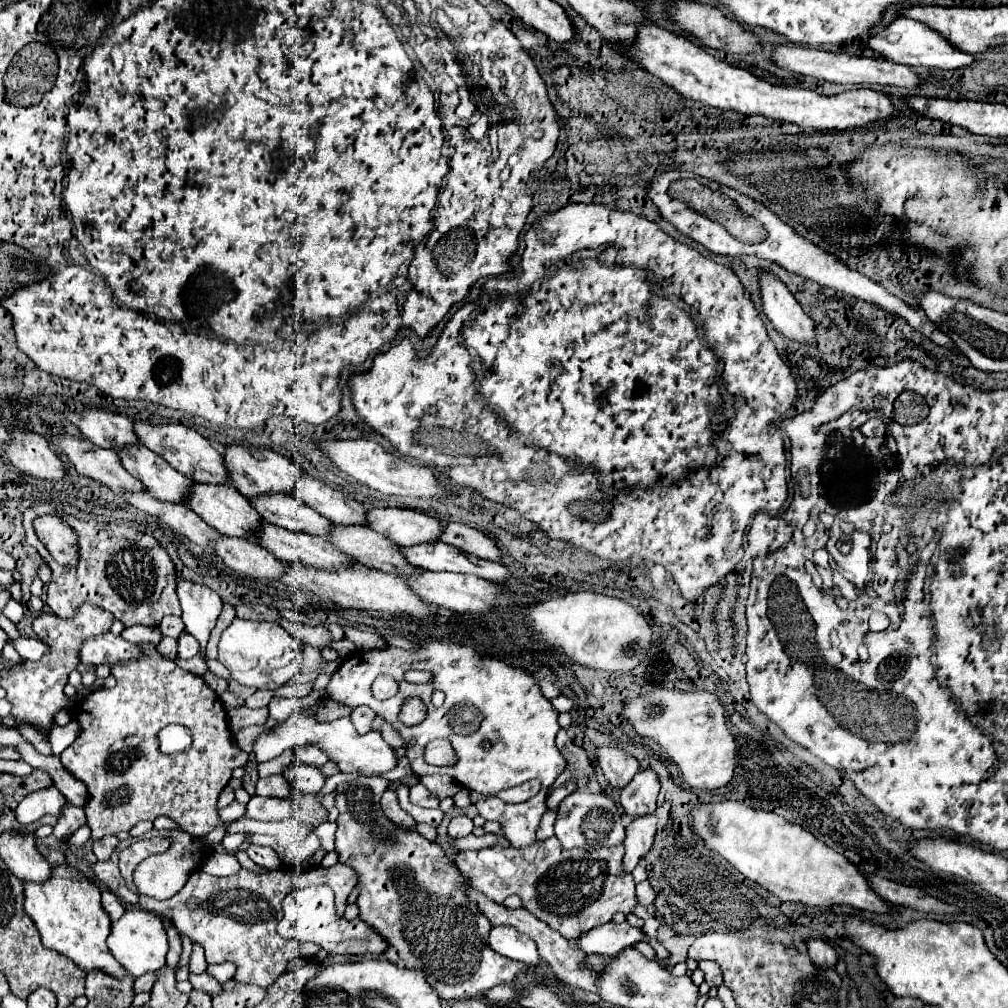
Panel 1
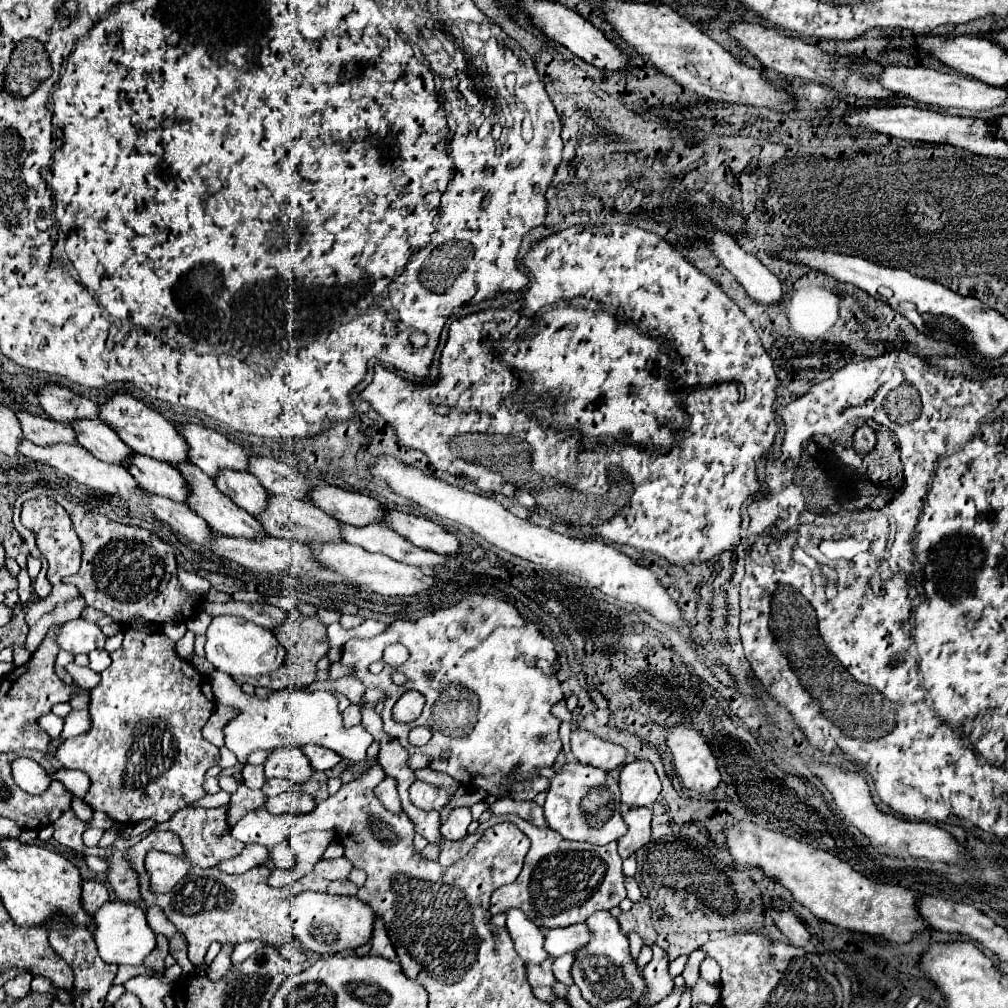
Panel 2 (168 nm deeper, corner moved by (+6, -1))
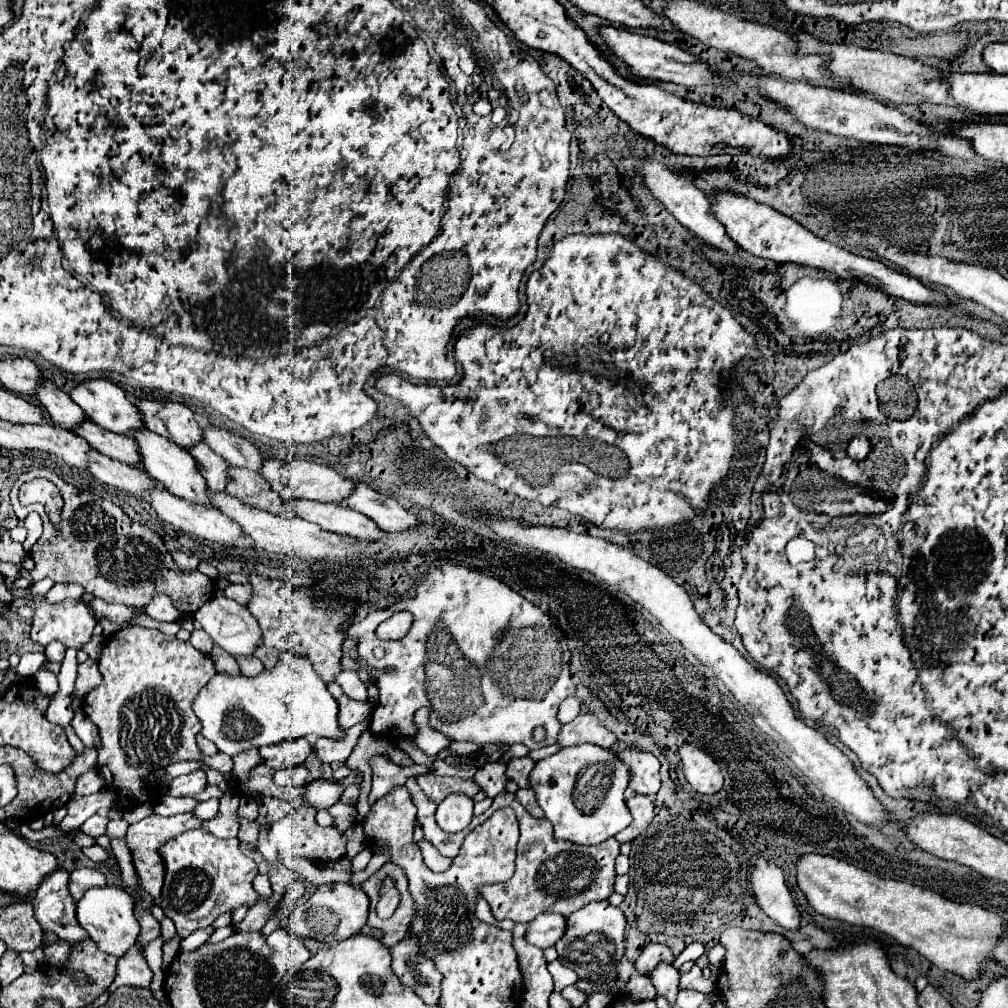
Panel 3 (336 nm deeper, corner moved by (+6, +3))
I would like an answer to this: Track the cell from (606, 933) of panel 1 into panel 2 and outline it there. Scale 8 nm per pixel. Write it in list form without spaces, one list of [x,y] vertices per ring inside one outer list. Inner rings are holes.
[[[585,922],[573,924],[567,928],[557,928],[557,930],[547,930],[545,936],[545,950],[551,956],[563,956],[563,954],[573,954],[579,948],[587,946],[591,940],[591,930]]]

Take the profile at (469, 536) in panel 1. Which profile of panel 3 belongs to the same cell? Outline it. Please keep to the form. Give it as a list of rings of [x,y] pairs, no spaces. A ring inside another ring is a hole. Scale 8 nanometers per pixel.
[[[355,482],[353,492],[345,498],[351,510],[357,510],[371,518],[385,532],[403,532],[417,526],[417,518],[401,508],[393,498],[373,490],[363,482]]]

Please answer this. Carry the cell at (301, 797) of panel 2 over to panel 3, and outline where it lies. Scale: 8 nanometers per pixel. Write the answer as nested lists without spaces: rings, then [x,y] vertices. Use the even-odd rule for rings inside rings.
[[[319,778],[311,784],[307,784],[307,792],[305,792],[305,800],[311,802],[311,806],[315,808],[329,808],[333,806],[335,802],[339,802],[341,794],[343,794],[345,786],[335,782],[335,780],[325,780],[325,778]]]

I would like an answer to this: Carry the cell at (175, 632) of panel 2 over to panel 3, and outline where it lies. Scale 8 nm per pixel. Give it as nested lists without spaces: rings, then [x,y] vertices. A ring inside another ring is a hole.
[[[155,594],[153,600],[145,606],[145,612],[159,622],[177,622],[177,618],[181,616],[167,594]]]

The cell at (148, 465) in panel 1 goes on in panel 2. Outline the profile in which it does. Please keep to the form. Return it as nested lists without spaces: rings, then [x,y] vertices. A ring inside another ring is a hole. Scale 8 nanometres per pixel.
[[[77,420],[73,422],[73,430],[83,448],[87,448],[95,458],[117,464],[125,468],[125,462],[133,458],[133,450],[117,438],[117,434],[105,426],[101,420]]]

